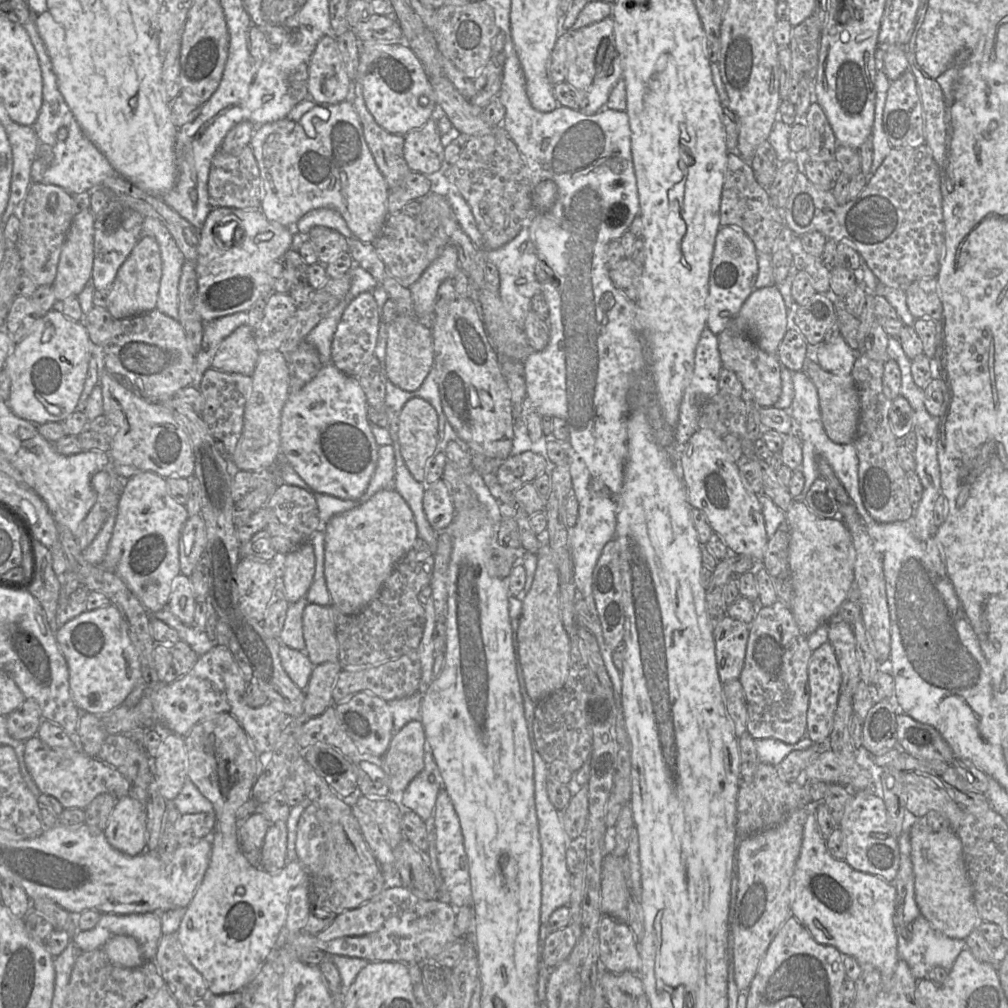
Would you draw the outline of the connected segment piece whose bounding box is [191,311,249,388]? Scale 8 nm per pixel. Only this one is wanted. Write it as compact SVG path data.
M245 311L219 317L204 323L201 349L195 357L192 386L200 388L205 371L212 367L212 361L221 342L239 326L248 324L249 316Z

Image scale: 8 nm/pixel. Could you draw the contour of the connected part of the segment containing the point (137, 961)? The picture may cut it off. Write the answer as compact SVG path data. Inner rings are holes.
M113 936L102 949L112 963L124 968L135 968L146 961L140 944L131 936Z

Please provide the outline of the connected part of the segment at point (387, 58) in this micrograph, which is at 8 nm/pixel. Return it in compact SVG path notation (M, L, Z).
M360 43L359 65L355 82L360 82L362 85L366 107L376 123L391 134L405 136L410 131L422 127L439 110L436 94L428 75L420 60L406 43Z

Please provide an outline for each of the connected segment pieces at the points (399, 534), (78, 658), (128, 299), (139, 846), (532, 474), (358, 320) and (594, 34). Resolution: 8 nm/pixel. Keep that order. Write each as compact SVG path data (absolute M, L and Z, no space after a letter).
M380 490L360 506L332 517L321 529L325 533L324 572L332 605L343 614L359 614L379 593L385 580L396 565L414 547L418 539L418 529L413 512L395 490Z
M113 604L84 611L59 627L55 636L68 665L70 693L80 712L103 716L123 705L134 687L142 682L137 651L125 621Z
M143 235L119 268L108 291L106 309L114 319L127 318L156 309L161 276L162 260L158 243L152 236Z
M128 795L116 801L104 834L113 848L136 856L147 848L146 822L144 804Z
M525 451L503 461L497 471L497 480L505 491L515 492L524 484L535 481L550 466L553 469L553 464L545 456Z
M362 292L345 308L331 345L331 360L338 370L357 377L374 357L381 317L372 292Z
M612 16L575 32L571 31L567 42L565 82L584 95L584 107L581 113L591 115L606 108L609 95L622 76L622 61Z

